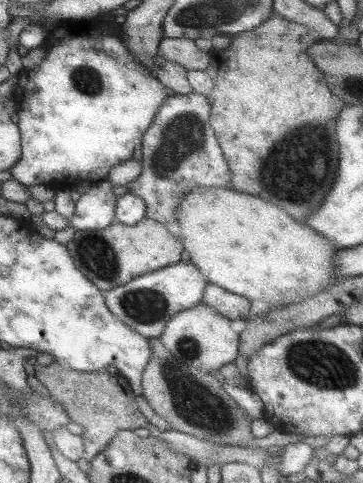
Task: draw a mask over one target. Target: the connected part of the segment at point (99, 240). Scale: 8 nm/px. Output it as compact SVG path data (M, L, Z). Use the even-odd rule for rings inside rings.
M150 218L141 220L137 225L114 222L107 229L76 230L73 241L67 247L81 271L103 291L179 263L185 252L174 227Z

